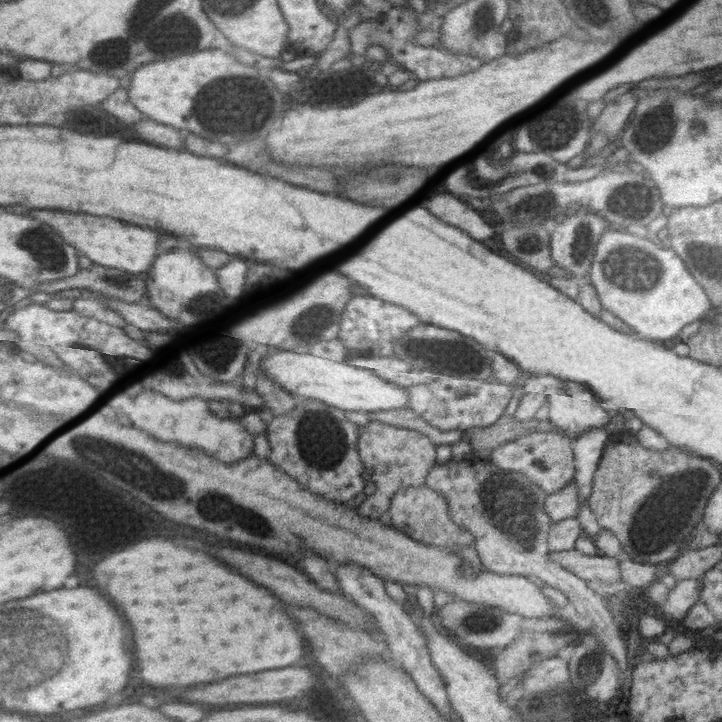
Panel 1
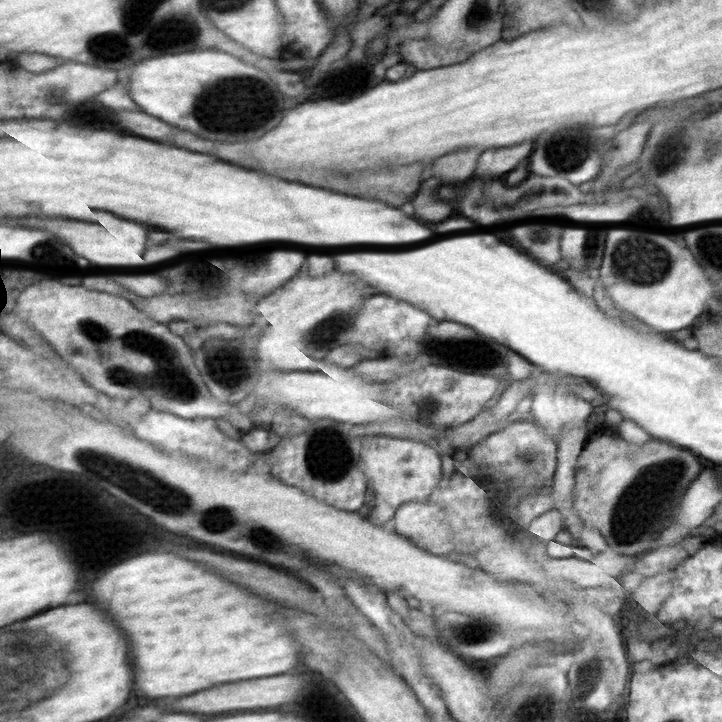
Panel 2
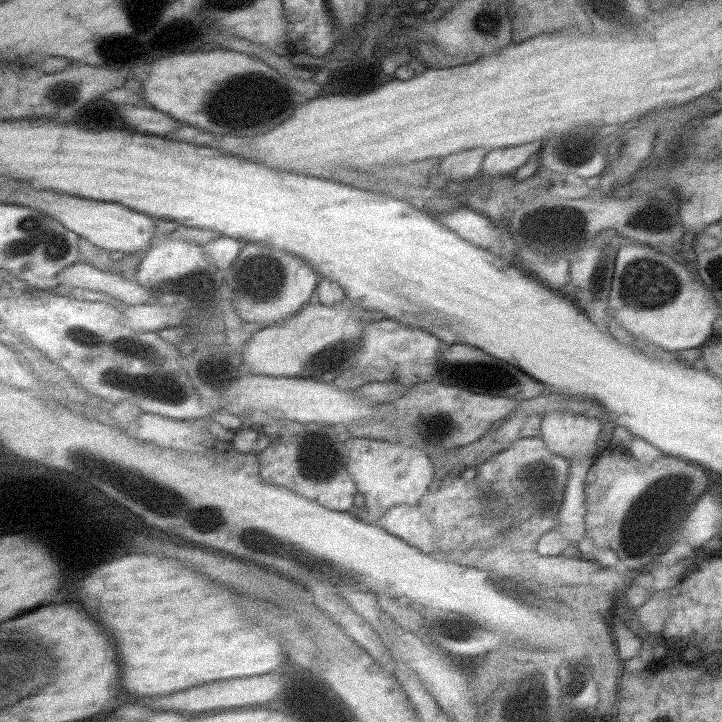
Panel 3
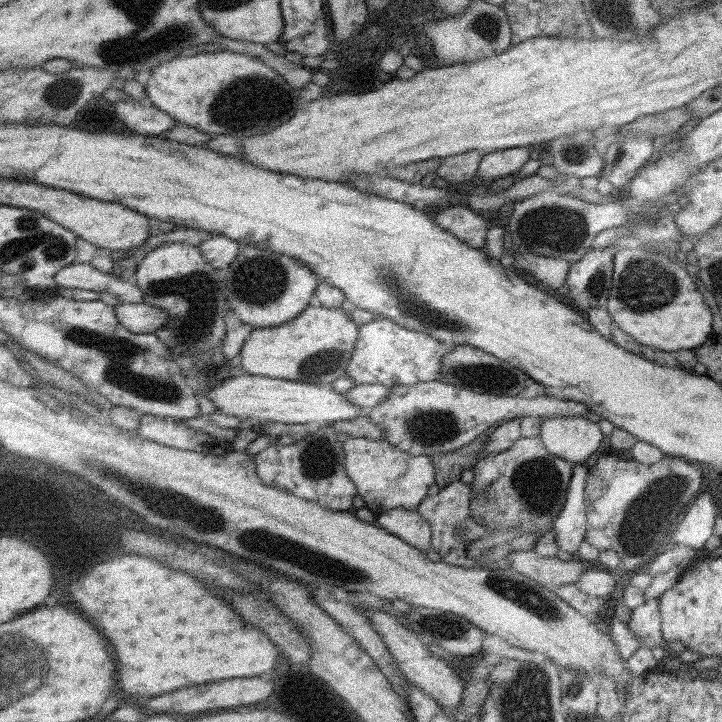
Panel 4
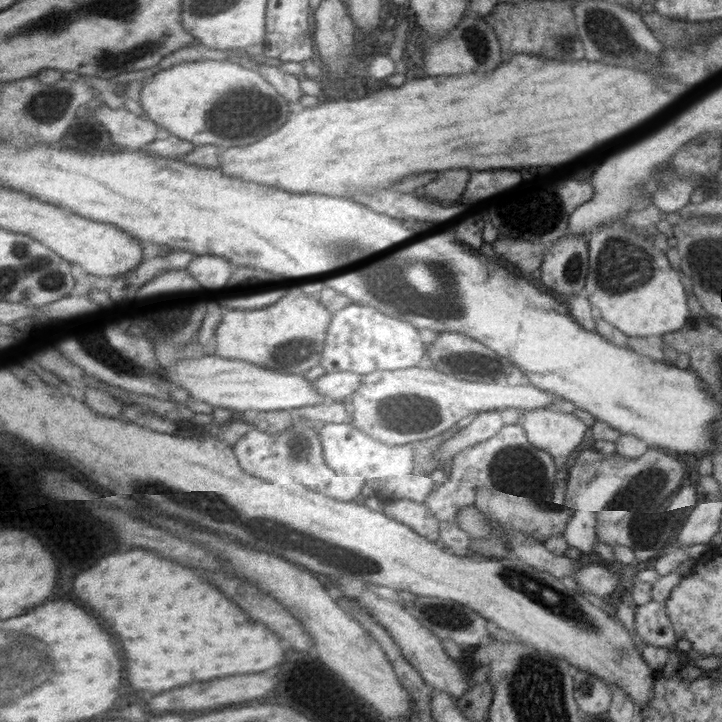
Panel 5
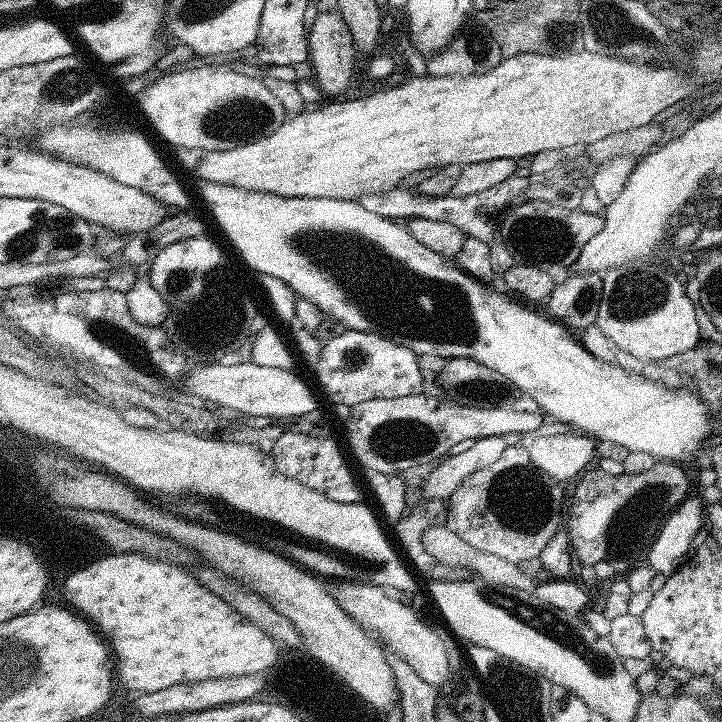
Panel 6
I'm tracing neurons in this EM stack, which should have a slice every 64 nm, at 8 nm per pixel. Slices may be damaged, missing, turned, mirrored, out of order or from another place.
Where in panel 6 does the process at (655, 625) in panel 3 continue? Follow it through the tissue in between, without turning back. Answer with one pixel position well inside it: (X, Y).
(628, 633)

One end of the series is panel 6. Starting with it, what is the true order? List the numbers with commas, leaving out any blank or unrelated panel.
6, 5, 4, 3, 2, 1

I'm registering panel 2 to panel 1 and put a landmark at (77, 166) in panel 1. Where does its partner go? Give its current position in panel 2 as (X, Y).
(72, 158)

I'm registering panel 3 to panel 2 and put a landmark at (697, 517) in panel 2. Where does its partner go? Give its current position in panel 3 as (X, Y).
(707, 531)

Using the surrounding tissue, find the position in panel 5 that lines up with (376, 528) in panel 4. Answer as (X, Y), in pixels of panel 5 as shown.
(386, 516)

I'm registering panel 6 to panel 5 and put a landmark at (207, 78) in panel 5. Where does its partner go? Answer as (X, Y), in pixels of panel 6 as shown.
(200, 83)

